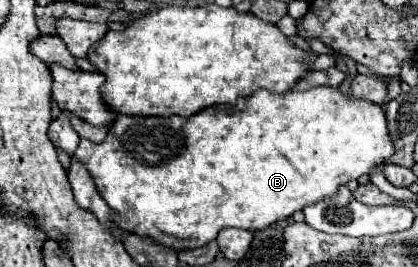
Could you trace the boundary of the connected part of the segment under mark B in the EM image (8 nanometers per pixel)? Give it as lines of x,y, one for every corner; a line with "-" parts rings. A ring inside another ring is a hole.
313,87
309,91
295,91
295,93
287,91
281,95
259,89
249,99
239,99
239,103
235,103
235,107
231,107
231,111
227,111
227,109
221,111
221,107
215,105
215,107
207,107
187,119
179,117
179,115
171,115
171,117
119,115
117,121
109,127
107,139
103,143
93,143
93,141
81,139
79,147
75,151
75,157
87,165
99,193
103,195
103,199
107,201
111,211
115,211
113,221
119,223
119,227
123,227
129,233
135,233
139,237
151,237
151,239
155,239
155,243
159,243
163,247
169,247
175,251
185,251
185,249
205,247
225,227
237,227
237,229
249,229
249,231
265,229
265,227
293,215
295,211
301,211
303,207
313,205
319,199
335,193
339,185
345,185
351,179
359,179
361,175
369,175
371,167
383,165
385,159
393,155
393,151
395,149
393,149
393,143
391,143
391,137
387,131
385,111
381,105
375,105
365,99
351,99
351,95
343,95
339,87

